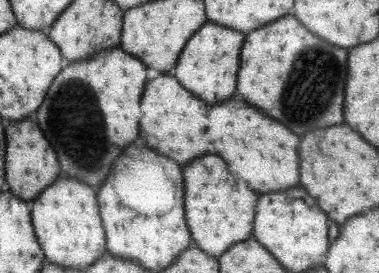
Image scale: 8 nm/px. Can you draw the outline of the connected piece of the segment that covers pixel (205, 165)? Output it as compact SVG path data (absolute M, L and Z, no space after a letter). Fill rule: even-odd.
M203 155L193 159L183 167L183 205L187 229L190 233L193 245L207 255L220 256L234 243L249 239L251 225L253 225L253 209L255 209L255 193L247 187L247 183L241 183L241 179L235 179L227 167L225 161L217 155Z

